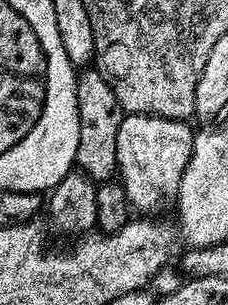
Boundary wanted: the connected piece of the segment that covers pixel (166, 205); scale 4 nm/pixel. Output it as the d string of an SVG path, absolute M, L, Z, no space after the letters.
M125 114L118 128L118 160L116 169L118 181L128 197L129 207L144 216L160 216L163 210L171 211L176 205L178 184L186 164L190 160L194 130L188 127L187 121L175 122L169 118L155 118L149 114Z

